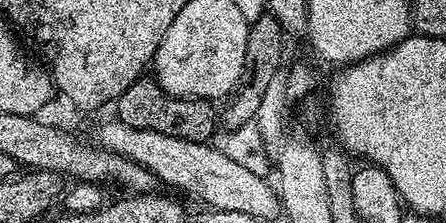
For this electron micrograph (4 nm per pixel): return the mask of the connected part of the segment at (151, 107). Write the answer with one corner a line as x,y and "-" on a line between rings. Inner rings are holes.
143,77
128,85
124,93
116,101
118,107
117,122
135,127
159,131
172,137
180,137
197,143
207,142
215,134
216,107
209,99
177,99
166,94
166,90
158,84
157,78
-
215,107
215,111
214,111

